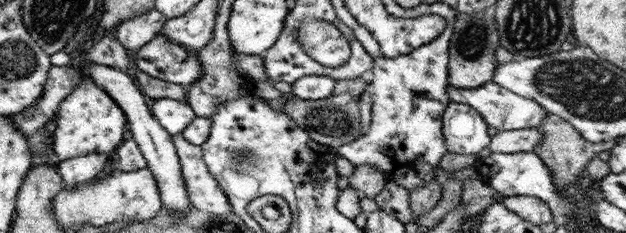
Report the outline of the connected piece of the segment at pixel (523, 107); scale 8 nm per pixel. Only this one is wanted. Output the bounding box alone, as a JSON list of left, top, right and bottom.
[447,81,550,131]

